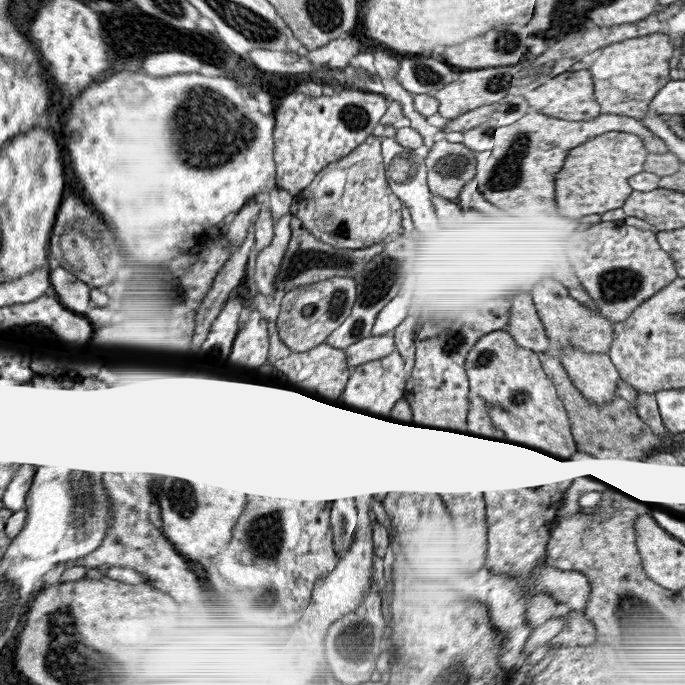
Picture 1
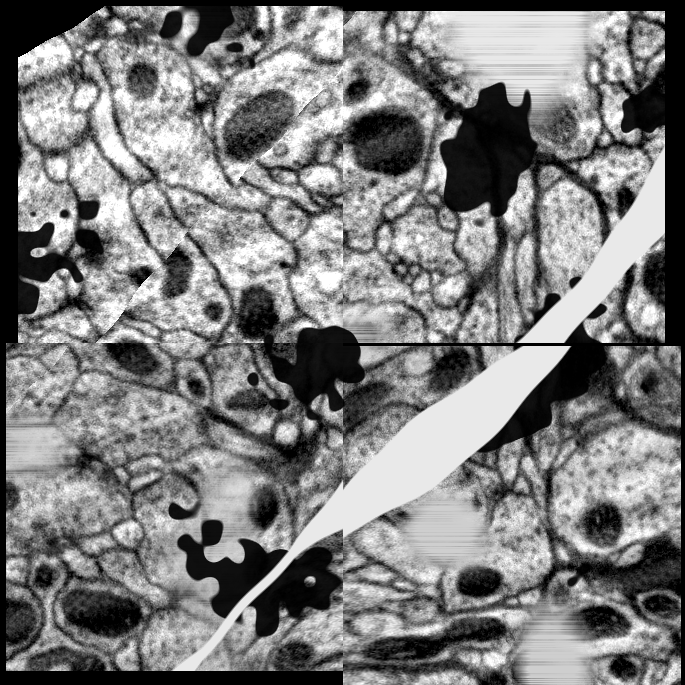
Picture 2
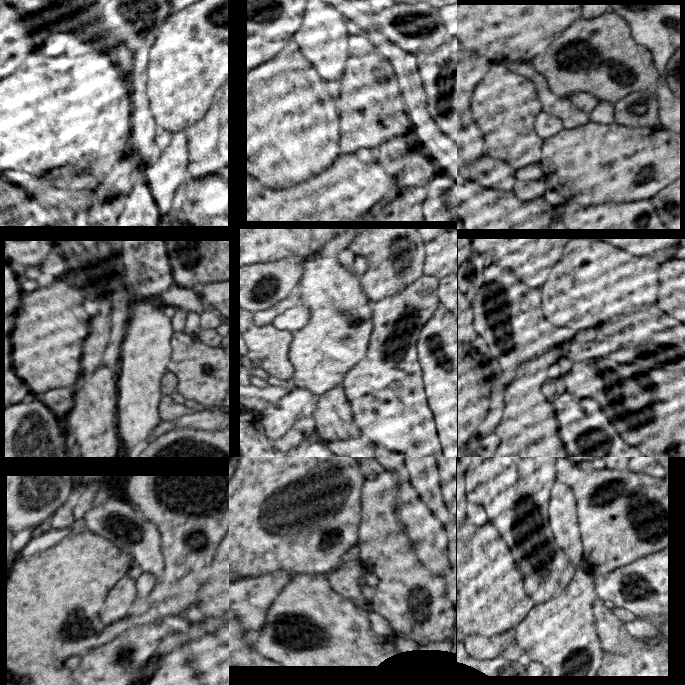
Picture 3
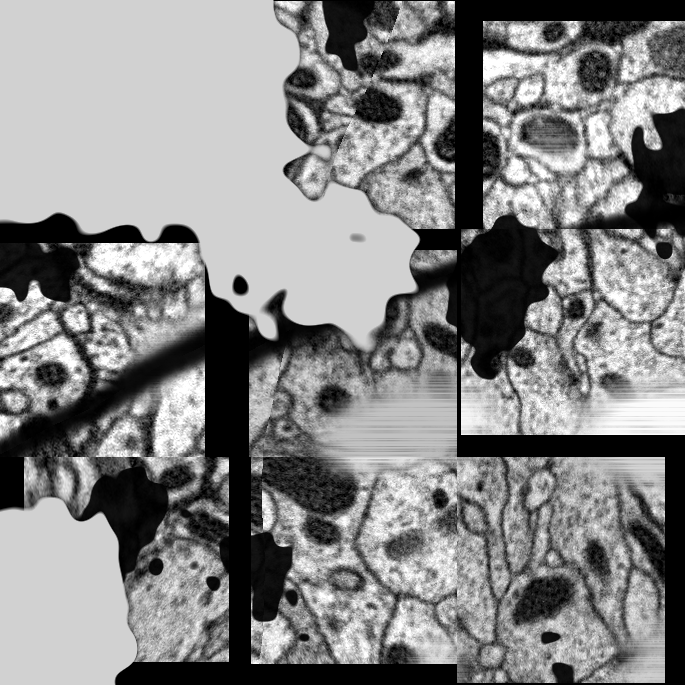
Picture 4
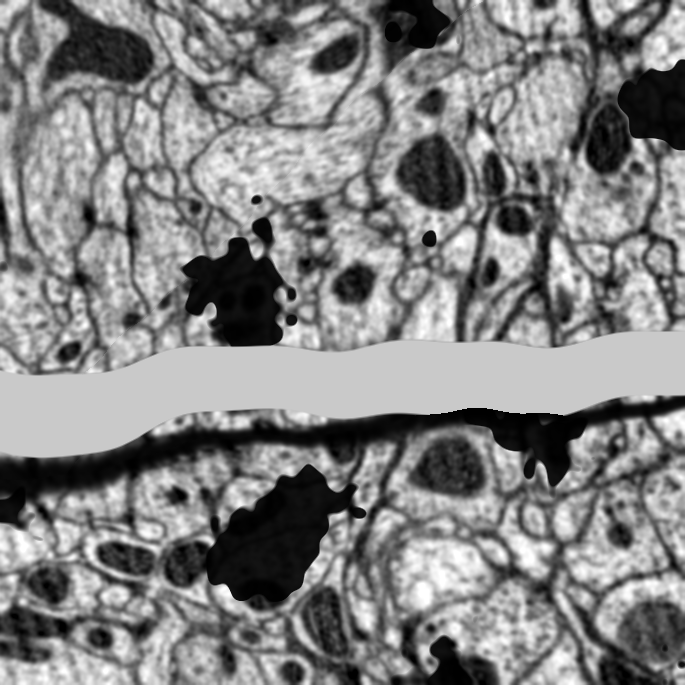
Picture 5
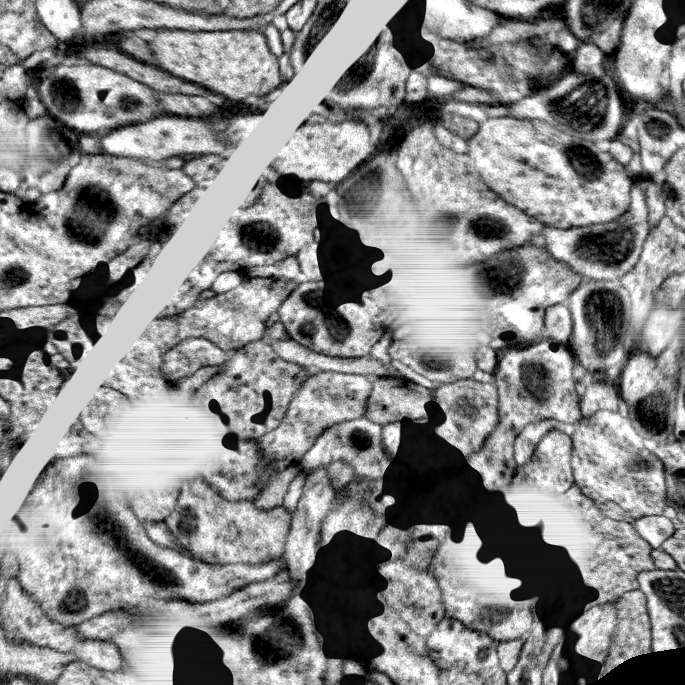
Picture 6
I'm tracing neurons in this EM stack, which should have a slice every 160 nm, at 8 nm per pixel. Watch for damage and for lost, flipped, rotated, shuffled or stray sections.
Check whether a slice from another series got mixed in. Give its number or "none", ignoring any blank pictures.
none

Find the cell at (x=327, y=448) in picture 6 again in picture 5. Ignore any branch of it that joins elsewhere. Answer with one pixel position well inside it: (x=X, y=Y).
(x=78, y=336)

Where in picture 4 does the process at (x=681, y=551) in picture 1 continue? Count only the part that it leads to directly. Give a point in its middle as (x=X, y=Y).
(x=640, y=607)

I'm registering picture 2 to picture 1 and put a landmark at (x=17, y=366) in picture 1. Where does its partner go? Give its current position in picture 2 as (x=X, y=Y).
(x=654, y=149)

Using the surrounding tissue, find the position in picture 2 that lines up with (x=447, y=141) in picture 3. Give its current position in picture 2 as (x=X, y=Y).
(x=263, y=477)

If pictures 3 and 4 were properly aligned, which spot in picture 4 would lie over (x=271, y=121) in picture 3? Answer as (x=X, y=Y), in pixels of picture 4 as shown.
(x=400, y=206)

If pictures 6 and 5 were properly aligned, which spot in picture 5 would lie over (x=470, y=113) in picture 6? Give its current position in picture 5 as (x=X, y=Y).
(x=348, y=544)

